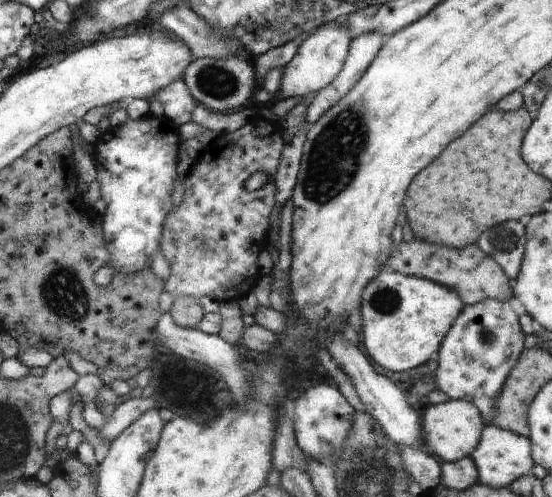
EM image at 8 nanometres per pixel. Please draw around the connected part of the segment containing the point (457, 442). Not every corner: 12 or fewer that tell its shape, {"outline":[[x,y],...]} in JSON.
{"outline":[[448,399],[420,413],[424,447],[440,462],[468,457],[486,426]]}

